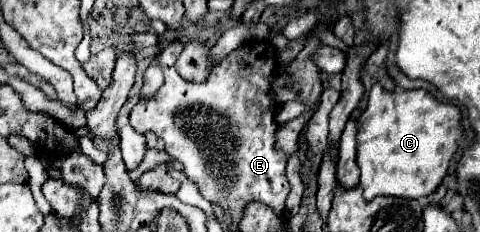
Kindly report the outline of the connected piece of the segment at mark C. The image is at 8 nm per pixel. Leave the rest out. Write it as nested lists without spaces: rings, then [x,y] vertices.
[[[374,83],[356,137],[364,199],[370,201],[376,195],[418,199],[434,193],[448,173],[460,139],[464,139],[464,129],[460,111],[454,105],[436,101],[424,89],[388,93],[380,83]]]

